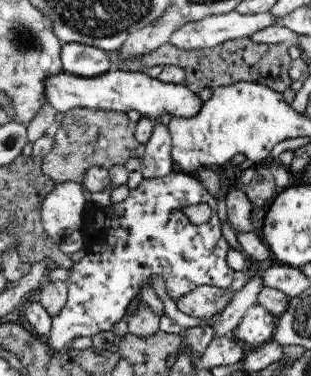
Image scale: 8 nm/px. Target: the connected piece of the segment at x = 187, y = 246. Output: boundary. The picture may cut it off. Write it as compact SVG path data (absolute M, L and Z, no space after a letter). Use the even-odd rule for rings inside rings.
M175 170L165 177L143 179L128 197L120 203L93 208L86 205L82 216L84 229L85 256L69 269L66 279L68 300L63 309L52 317L52 327L45 340L50 354L64 357L71 350L73 339L91 338L103 331L113 331L114 325L127 315L129 305L137 299L139 287L149 284L151 275L160 275L164 279L169 297L179 299L181 295L193 291L195 287L210 285L227 288L231 283L234 271L227 266L227 251L230 249L217 218L217 200L209 194L201 181L192 173ZM207 203L212 209L209 219L203 224L193 224L183 212L185 207Z

